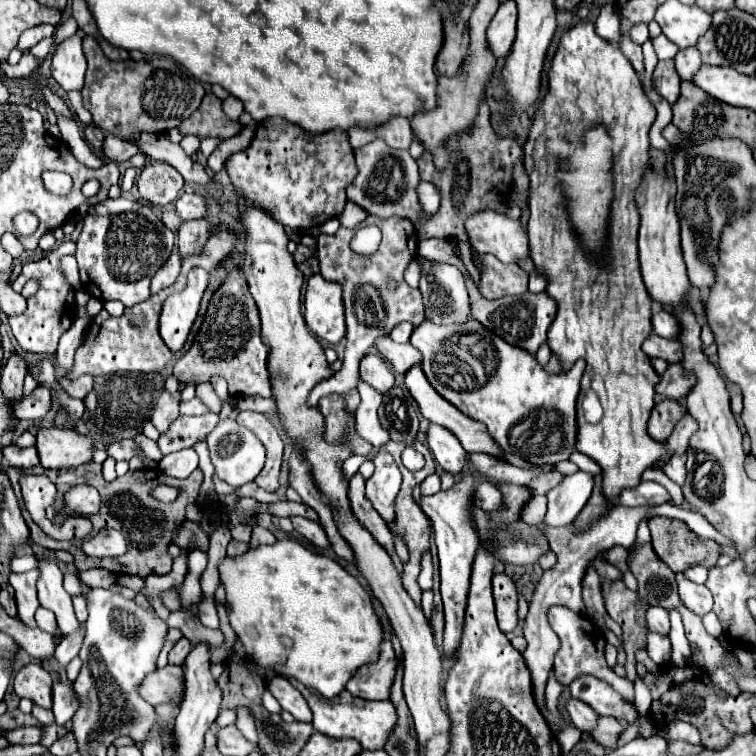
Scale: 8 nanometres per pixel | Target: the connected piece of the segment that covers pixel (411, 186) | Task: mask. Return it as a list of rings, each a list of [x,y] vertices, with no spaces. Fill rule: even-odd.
[[[375,139],[355,151],[359,175],[355,181],[347,187],[347,199],[357,203],[359,207],[367,209],[373,215],[379,217],[391,217],[391,215],[403,215],[407,219],[415,221],[425,219],[427,215],[421,211],[417,203],[417,185],[419,185],[419,171],[415,159],[407,151],[395,151],[385,145],[383,139]]]

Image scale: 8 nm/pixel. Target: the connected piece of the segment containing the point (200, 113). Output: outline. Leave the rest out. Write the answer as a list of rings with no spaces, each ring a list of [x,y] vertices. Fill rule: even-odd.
[[[207,93],[199,109],[179,125],[179,131],[181,135],[197,135],[199,139],[229,139],[241,131],[241,123],[229,119],[221,109],[221,99],[217,99],[213,93]]]

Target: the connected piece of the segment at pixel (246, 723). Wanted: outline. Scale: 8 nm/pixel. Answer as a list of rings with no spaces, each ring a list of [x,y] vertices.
[[[235,709],[237,713],[237,721],[235,725],[239,727],[239,731],[249,739],[249,741],[255,741],[257,743],[257,731],[255,731],[255,719],[253,719],[253,713],[249,709]]]

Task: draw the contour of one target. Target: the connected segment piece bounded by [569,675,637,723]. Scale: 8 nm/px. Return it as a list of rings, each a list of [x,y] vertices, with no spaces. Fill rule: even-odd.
[[[581,675],[575,679],[575,683],[569,685],[571,695],[599,711],[599,715],[611,715],[615,719],[625,719],[627,723],[633,723],[637,717],[637,711],[633,703],[625,701],[609,683],[603,683],[601,679],[595,679],[591,675]]]

